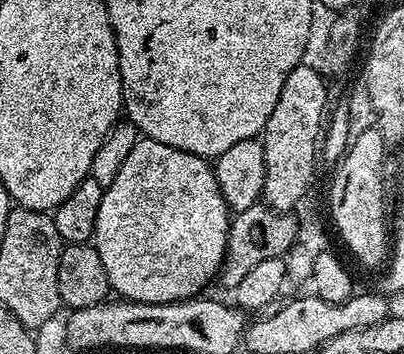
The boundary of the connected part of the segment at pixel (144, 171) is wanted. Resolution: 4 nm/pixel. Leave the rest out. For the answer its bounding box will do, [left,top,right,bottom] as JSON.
[92,138,232,304]

